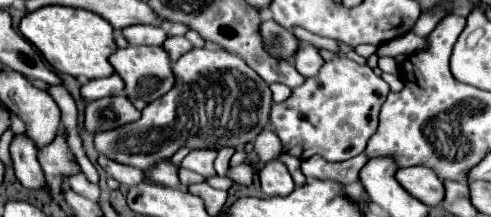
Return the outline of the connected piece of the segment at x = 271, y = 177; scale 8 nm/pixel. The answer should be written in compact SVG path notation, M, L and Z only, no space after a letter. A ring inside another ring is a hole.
M272 160L260 170L260 184L266 196L286 196L294 190L294 180L280 160Z

